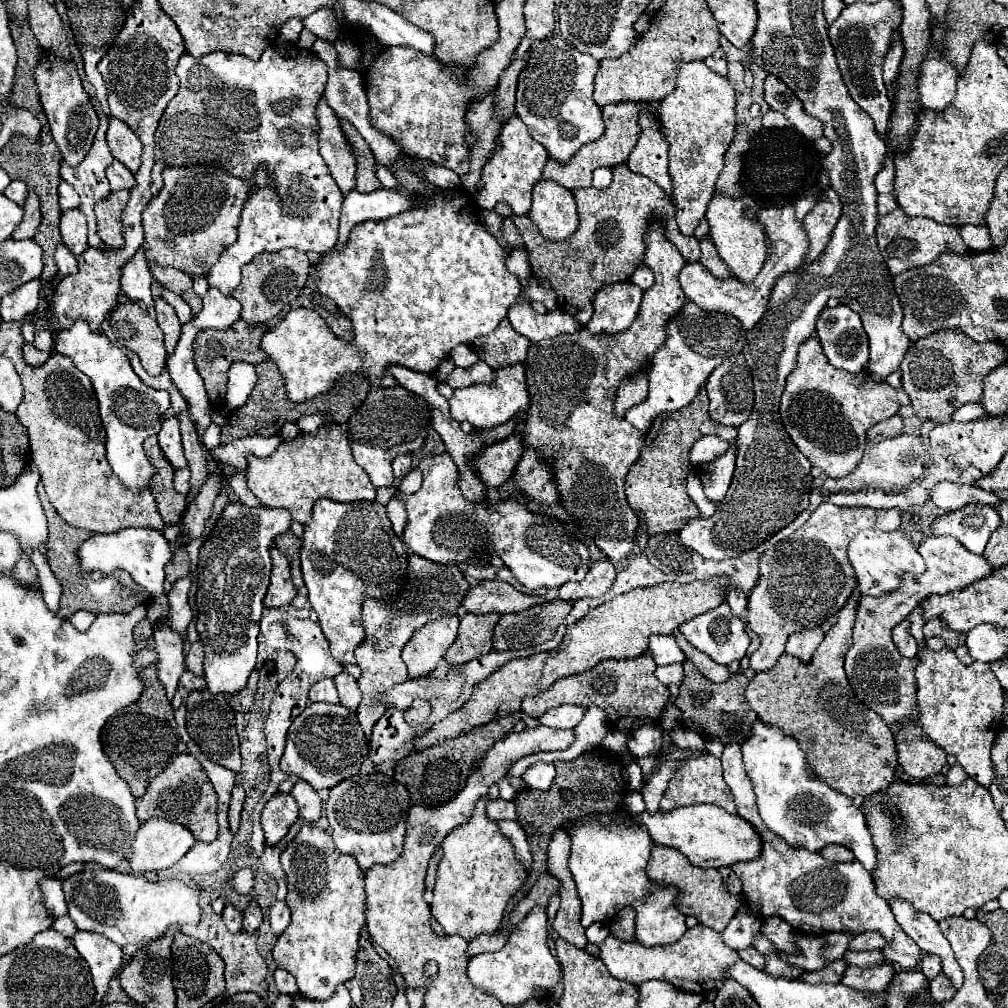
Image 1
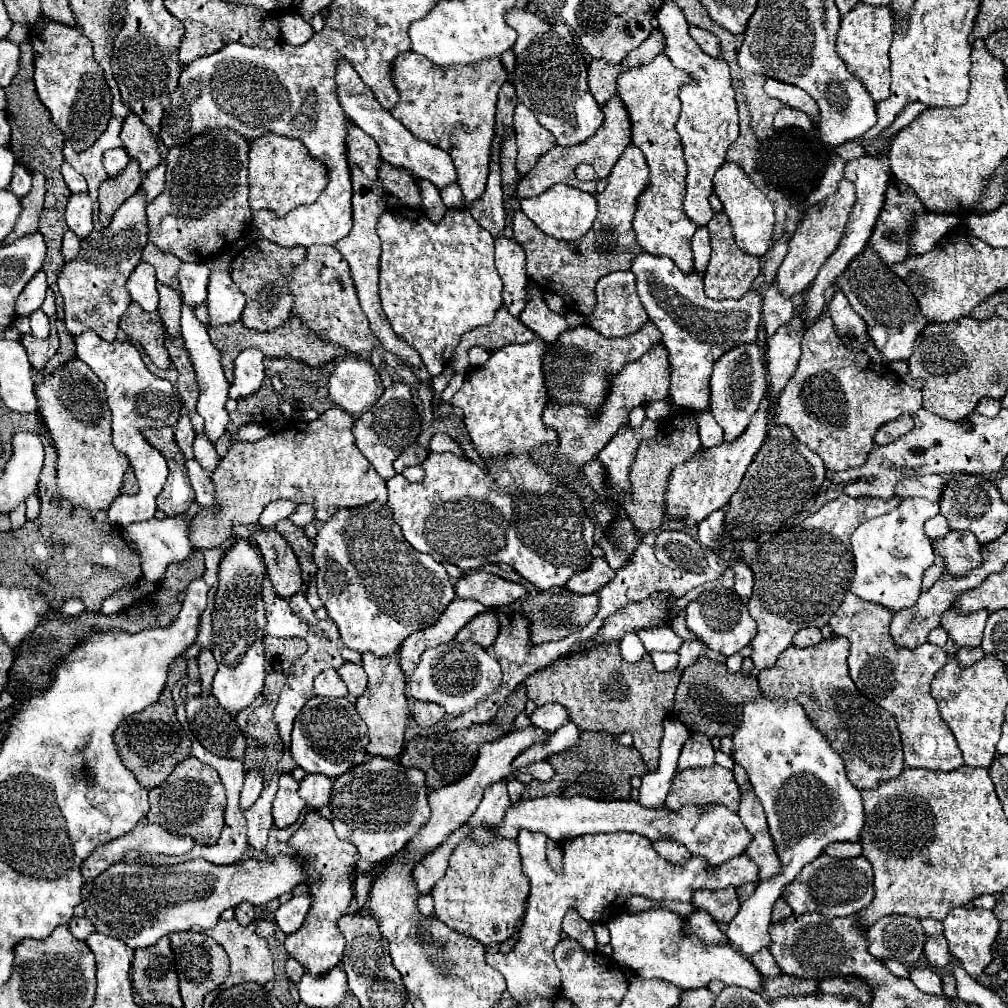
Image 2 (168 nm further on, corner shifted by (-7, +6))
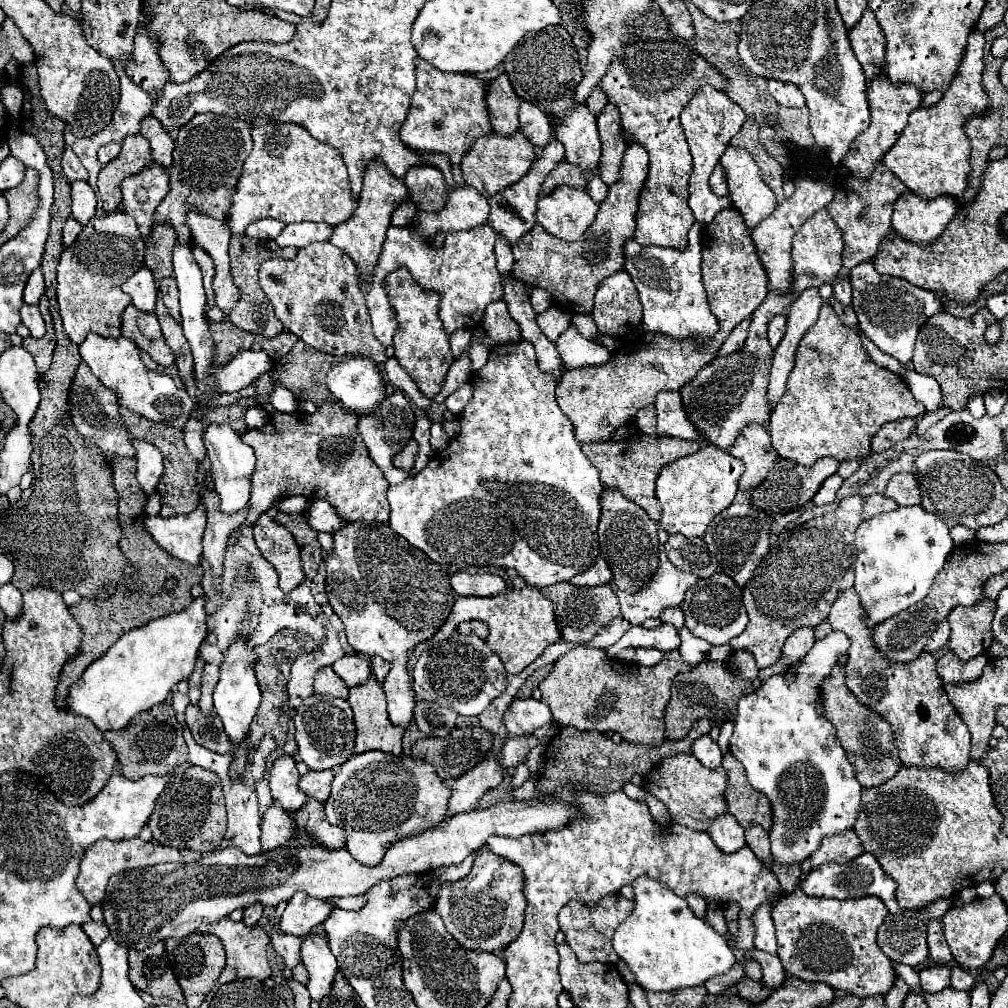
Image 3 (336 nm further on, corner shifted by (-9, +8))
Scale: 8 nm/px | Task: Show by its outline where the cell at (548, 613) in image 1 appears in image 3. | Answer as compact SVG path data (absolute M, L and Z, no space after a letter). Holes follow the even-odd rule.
M556 583L546 589L540 589L544 597L548 597L556 607L556 621L560 629L560 637L564 641L572 643L586 643L590 641L598 631L602 631L602 625L610 623L614 617L618 617L618 597L612 591L610 585L602 587L574 587L570 583Z

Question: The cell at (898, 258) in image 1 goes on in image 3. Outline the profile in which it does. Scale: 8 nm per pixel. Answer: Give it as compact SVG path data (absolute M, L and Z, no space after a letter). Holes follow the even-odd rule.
M884 163L878 165L878 169L870 175L870 181L854 181L854 177L846 175L836 183L836 197L830 203L830 215L842 229L842 263L846 269L854 269L858 263L872 261L876 257L882 241L888 239L892 233L890 217L894 211L894 203L908 191L910 189L890 169L886 169Z

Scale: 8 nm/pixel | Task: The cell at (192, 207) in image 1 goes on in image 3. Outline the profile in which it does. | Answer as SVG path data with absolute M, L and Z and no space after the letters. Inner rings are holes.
M202 113L190 119L186 127L176 133L176 147L172 153L174 161L170 167L170 191L156 207L154 223L168 221L174 227L180 245L192 247L192 233L186 223L188 209L196 205L212 219L226 219L242 173L242 163L250 151L252 135L244 121L218 113Z

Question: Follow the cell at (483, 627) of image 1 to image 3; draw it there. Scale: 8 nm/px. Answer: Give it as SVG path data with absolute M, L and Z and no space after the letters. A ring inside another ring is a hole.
M466 621L458 627L458 631L464 635L478 635L480 639L486 639L490 635L490 629L484 621Z

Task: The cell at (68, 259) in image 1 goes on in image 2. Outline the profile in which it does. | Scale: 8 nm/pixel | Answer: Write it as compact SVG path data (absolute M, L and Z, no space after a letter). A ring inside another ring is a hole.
M66 231L64 239L62 239L62 255L64 255L64 259L68 259L68 261L76 259L78 249L80 249L80 239L76 237L76 233Z

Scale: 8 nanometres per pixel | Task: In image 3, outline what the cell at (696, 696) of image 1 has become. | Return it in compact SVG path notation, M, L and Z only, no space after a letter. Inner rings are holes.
M704 661L696 665L694 669L674 677L672 697L666 707L666 717L664 717L666 719L666 739L684 739L688 731L692 729L692 725L702 717L716 721L718 725L722 725L724 721L732 721L736 717L738 699L746 693L752 693L754 685L750 681L740 679L726 667L728 665L720 661Z

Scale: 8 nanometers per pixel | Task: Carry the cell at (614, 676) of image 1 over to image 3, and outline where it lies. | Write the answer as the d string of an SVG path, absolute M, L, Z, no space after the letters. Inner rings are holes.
M578 645L574 649L570 649L570 653L562 655L554 665L552 671L548 673L548 677L538 685L538 689L542 691L542 701L552 709L554 715L554 723L560 727L576 727L580 731L612 731L612 733L620 733L624 737L624 741L630 743L640 743L640 745L652 745L652 747L660 747L664 743L664 709L670 701L670 685L672 679L682 673L682 671L690 671L692 665L688 665L678 651L670 651L666 653L666 657L654 665L654 667L640 667L640 665L624 665L618 659L612 659L606 655L606 651L602 649L594 649L588 645Z

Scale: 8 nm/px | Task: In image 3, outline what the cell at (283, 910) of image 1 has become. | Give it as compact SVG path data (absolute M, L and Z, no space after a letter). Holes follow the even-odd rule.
M298 891L288 901L288 907L280 917L280 929L282 933L288 933L288 935L306 937L312 933L314 927L326 921L332 909L334 909L334 903L330 899L318 899Z

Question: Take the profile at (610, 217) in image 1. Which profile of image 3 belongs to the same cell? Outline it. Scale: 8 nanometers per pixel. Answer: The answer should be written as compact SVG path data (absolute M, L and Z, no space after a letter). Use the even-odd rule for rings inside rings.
M628 143L624 151L620 179L608 187L608 197L600 203L600 211L596 221L586 229L584 237L576 243L566 243L550 233L546 233L540 225L534 225L522 239L512 247L514 265L512 275L528 283L530 287L546 289L554 303L566 313L572 315L590 313L592 301L598 283L624 269L624 245L634 237L636 229L636 209L638 209L638 195L642 191L644 179L648 175L648 153L638 143Z

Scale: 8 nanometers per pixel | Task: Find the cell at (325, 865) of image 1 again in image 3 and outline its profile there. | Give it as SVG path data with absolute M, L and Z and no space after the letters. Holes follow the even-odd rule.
M308 799L308 803L304 805L304 811L308 813L306 829L310 831L310 839L316 845L322 845L326 849L342 849L346 845L344 829L328 823L322 803L318 803L314 799Z

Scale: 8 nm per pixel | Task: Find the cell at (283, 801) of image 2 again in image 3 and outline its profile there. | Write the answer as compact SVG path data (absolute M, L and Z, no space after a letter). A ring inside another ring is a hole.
M280 757L274 761L272 773L270 773L270 791L272 799L278 801L288 813L296 813L308 797L298 789L300 775L296 771L294 757Z

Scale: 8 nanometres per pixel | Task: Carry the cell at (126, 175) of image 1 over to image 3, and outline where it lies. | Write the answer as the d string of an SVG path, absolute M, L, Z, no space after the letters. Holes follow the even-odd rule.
M110 143L110 145L104 145L98 149L98 159L102 165L110 163L112 159L116 159L120 155L120 145L118 143Z

